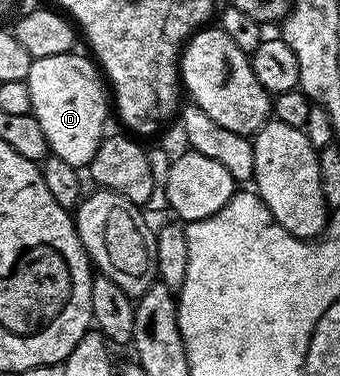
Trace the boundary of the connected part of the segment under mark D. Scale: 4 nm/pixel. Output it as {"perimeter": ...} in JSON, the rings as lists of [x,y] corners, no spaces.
{"perimeter":[[[79,54],[32,59],[25,82],[31,98],[31,114],[45,133],[50,154],[83,169],[93,161],[108,130],[109,91],[100,68],[86,54]]]}

